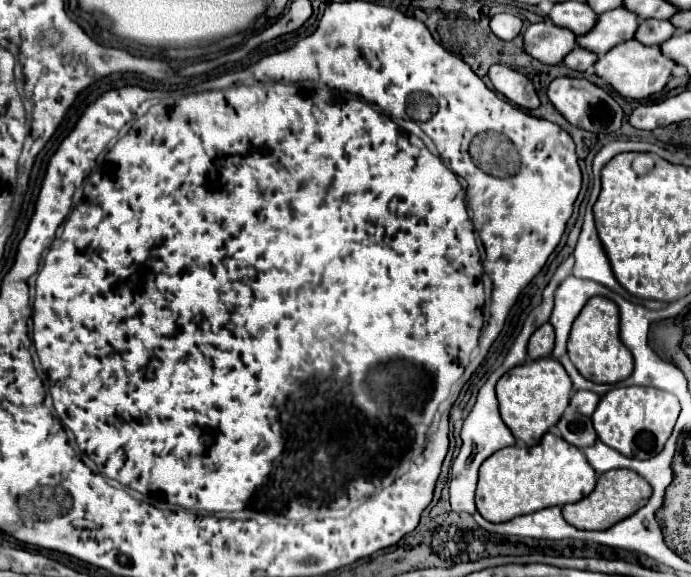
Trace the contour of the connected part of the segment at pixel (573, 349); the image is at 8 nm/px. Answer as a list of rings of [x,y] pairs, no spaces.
[[[595,296],[583,306],[581,314],[573,322],[571,336],[567,342],[567,354],[575,368],[591,382],[617,384],[631,376],[633,356],[619,338],[619,308],[613,300]]]

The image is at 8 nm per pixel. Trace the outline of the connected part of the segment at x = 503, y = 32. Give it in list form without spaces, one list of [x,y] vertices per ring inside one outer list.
[[[495,14],[491,18],[491,30],[501,40],[513,40],[515,36],[519,36],[521,28],[523,28],[523,20],[513,14]]]

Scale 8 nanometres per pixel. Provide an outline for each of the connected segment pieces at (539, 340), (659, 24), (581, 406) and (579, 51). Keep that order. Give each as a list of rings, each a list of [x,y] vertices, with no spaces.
[[[547,322],[543,324],[541,328],[537,328],[529,340],[529,348],[527,348],[527,354],[531,360],[537,360],[537,358],[545,358],[551,354],[553,350],[553,344],[555,344],[555,330],[553,326]]]
[[[641,20],[635,38],[647,46],[653,46],[653,44],[663,44],[673,34],[675,34],[675,26],[669,20]]]
[[[575,390],[571,396],[571,408],[585,416],[591,416],[593,410],[597,408],[597,404],[599,404],[599,396],[589,390]]]
[[[577,46],[575,50],[571,50],[567,56],[565,56],[565,66],[571,68],[571,70],[579,70],[579,72],[585,72],[589,66],[593,66],[597,62],[597,54],[595,52],[589,52],[581,46]]]

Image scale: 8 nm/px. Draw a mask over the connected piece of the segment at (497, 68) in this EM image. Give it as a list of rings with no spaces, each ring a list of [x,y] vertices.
[[[495,64],[489,68],[489,78],[491,78],[495,90],[501,92],[513,104],[527,108],[527,110],[533,110],[539,106],[539,98],[537,98],[537,92],[535,92],[535,86],[531,84],[531,80],[527,76],[515,72],[513,68]]]

